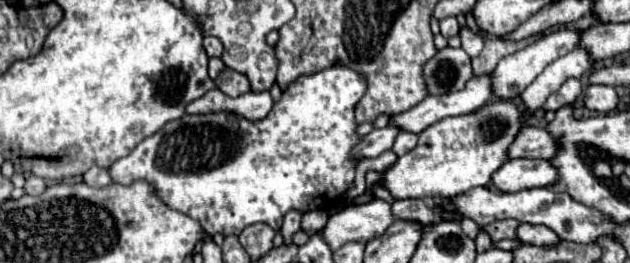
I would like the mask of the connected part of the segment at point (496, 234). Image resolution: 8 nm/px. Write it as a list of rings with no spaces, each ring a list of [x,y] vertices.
[[[498,220],[494,224],[484,226],[484,230],[490,234],[492,242],[496,242],[504,238],[516,238],[516,226],[518,226],[516,220]]]

